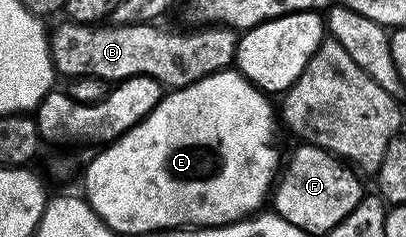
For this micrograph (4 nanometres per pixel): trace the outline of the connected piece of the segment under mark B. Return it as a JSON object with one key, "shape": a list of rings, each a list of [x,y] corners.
{"shape":[[[65,20],[62,26],[54,30],[52,27],[49,38],[54,71],[58,75],[66,74],[69,80],[99,78],[113,84],[145,75],[166,87],[178,88],[230,69],[235,63],[239,34],[232,26],[205,24],[197,28],[201,30],[189,30],[186,34],[160,30],[157,26],[86,24]]]}

